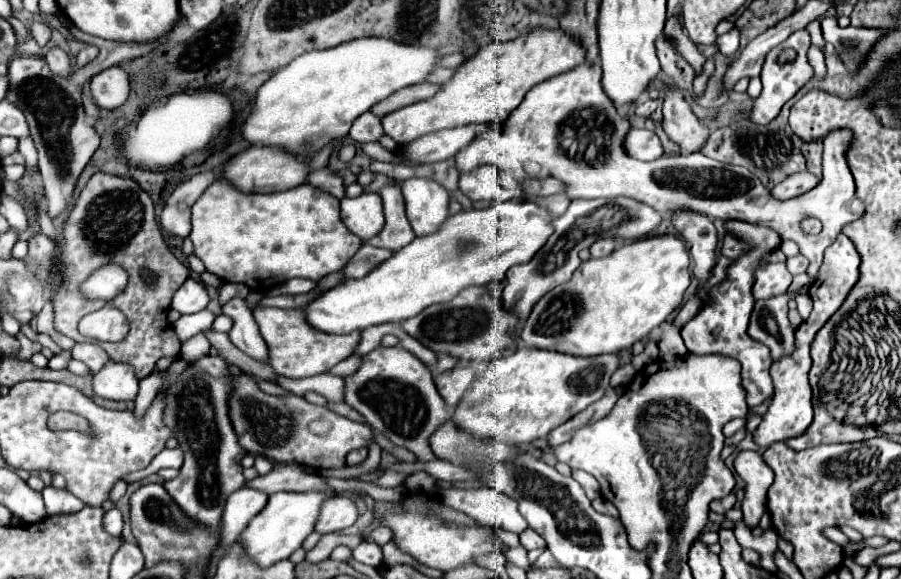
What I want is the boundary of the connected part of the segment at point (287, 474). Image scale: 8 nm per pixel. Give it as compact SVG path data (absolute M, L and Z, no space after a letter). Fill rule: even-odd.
M290 466L274 468L272 472L248 482L248 486L262 490L268 496L276 492L324 492L330 496L336 494L336 490L326 482L324 476L308 472L304 468L290 468Z

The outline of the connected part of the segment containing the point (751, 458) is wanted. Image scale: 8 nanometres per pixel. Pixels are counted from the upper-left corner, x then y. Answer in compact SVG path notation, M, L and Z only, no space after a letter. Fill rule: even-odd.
M742 450L734 460L734 468L746 482L742 500L744 520L748 528L756 528L766 510L766 492L774 482L774 472L770 472L770 466L766 466L762 454L756 450Z

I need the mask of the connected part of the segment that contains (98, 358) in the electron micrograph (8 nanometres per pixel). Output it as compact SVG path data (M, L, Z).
M76 344L72 348L72 356L76 360L84 362L94 374L98 370L102 370L102 366L106 366L106 362L110 362L110 356L98 344Z

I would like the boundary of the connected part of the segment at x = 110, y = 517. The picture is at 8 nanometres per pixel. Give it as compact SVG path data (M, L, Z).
M116 508L108 510L108 512L104 514L102 526L104 526L104 530L110 532L112 536L122 536L122 526L124 526L124 522L122 522L122 514L120 514L120 510L116 510Z

